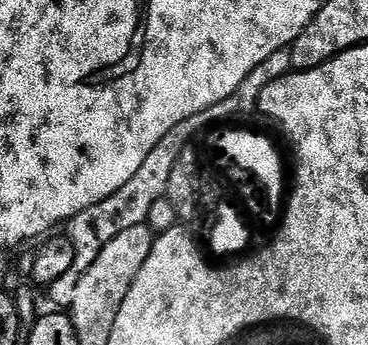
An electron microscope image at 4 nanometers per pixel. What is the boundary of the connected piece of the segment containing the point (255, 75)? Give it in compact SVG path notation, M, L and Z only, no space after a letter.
M284 52L266 58L225 101L187 118L180 125L175 125L169 133L165 133L165 137L161 137L161 141L157 141L157 149L153 149L153 153L149 153L149 157L145 157L145 165L141 165L141 169L137 169L137 173L133 173L133 178L126 185L121 185L121 189L117 189L117 193L113 193L113 197L105 197L105 201L101 201L97 205L89 205L89 209L81 209L81 213L77 213L77 217L69 220L65 227L67 230L65 235L75 247L75 256L69 273L65 273L65 277L50 284L49 291L51 291L51 299L55 302L56 308L71 308L73 293L77 293L77 281L81 281L85 269L89 269L89 265L93 265L93 261L97 261L97 255L101 253L101 249L105 249L105 245L109 245L109 241L113 241L113 237L117 237L117 233L125 233L125 229L133 229L133 225L144 223L147 211L153 209L153 205L158 199L166 196L167 186L174 166L178 163L178 157L180 157L183 147L191 143L197 127L207 121L212 121L215 117L249 111L254 103L259 103L261 90L265 89L265 86L279 80L281 76L290 74L291 70L290 56Z

